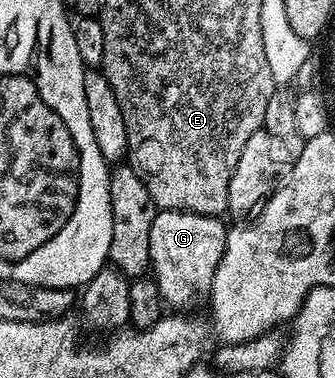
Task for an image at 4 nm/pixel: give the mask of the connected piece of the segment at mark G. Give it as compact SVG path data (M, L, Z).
M158 210L151 224L151 256L149 265L151 277L161 293L162 303L177 312L193 312L196 306L204 307L209 301L211 280L219 260L223 256L227 226L221 223L220 217L208 218L202 214L188 214L182 210Z

